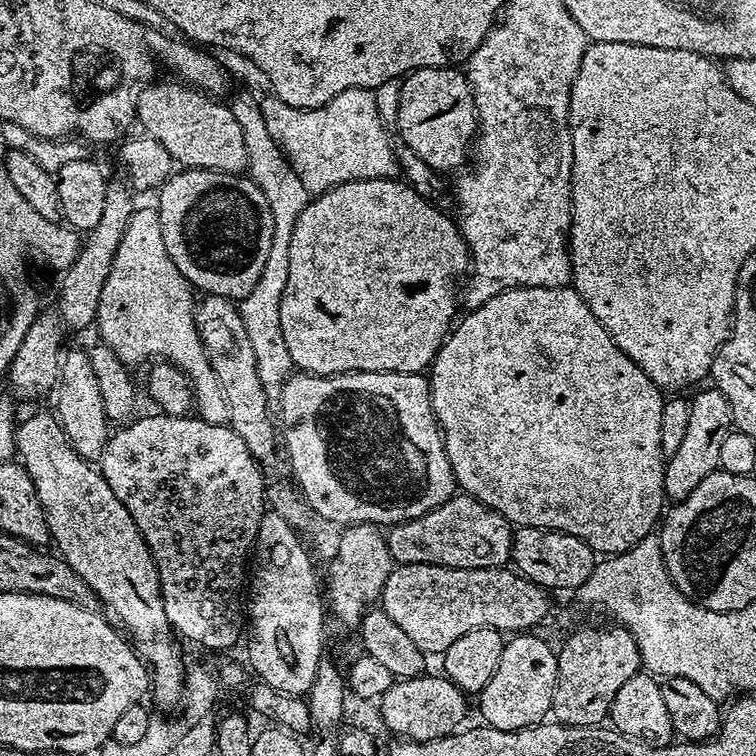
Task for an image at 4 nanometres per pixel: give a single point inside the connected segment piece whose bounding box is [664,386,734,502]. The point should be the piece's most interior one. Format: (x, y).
(710, 416)

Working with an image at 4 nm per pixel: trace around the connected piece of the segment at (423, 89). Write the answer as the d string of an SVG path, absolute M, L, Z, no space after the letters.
M459 67L419 68L409 72L403 77L400 85L397 130L402 136L402 142L414 150L414 154L418 155L422 162L426 162L427 166L435 169L437 173L445 174L444 172L450 171L451 168L463 169L469 159L470 149L473 147L478 131L476 107L467 75Z

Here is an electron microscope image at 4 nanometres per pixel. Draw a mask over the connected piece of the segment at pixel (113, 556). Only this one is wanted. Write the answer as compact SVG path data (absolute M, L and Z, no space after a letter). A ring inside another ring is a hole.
M51 411L36 412L29 420L19 421L16 430L16 450L19 463L23 464L30 474L34 490L42 502L42 510L48 523L48 535L51 543L56 543L55 551L63 556L66 562L70 562L74 570L78 570L86 586L90 586L90 590L94 590L94 594L100 599L101 605L116 615L115 623L127 633L141 660L150 669L151 699L156 699L164 708L172 708L176 703L177 707L186 692L184 656L174 641L160 638L170 632L166 606L162 602L160 575L152 551L148 549L148 544L142 538L134 518L130 518L126 506L122 506L122 502L114 498L114 490L110 490L108 479L101 474L99 467L84 460L70 446L60 421Z

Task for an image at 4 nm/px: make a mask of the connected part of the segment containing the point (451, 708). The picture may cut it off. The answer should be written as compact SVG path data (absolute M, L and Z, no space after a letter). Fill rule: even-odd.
M423 674L412 679L397 679L390 690L378 701L384 724L400 740L430 742L451 736L461 727L468 712L469 697L443 674Z

